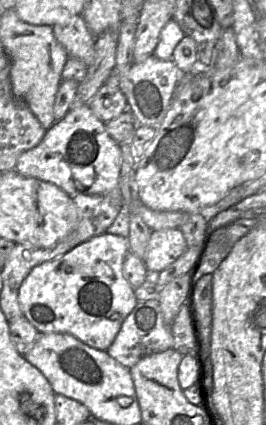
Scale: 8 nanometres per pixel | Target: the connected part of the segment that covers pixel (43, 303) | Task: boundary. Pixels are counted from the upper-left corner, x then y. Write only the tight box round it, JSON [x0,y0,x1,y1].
[18,232,138,351]

